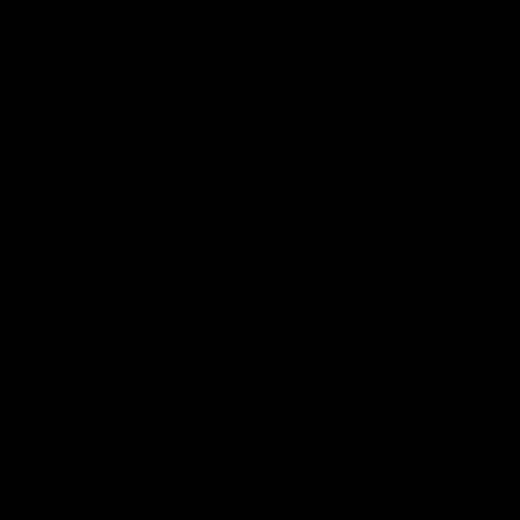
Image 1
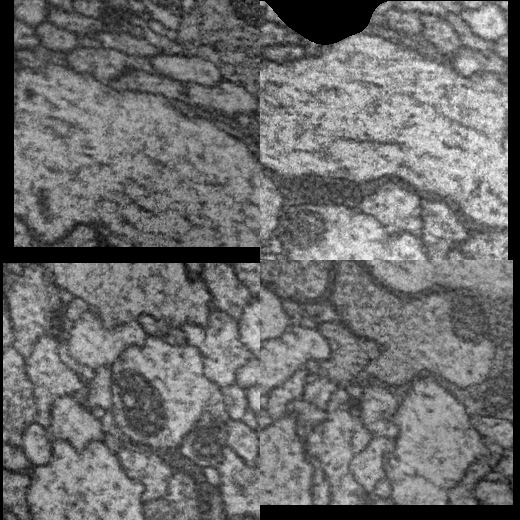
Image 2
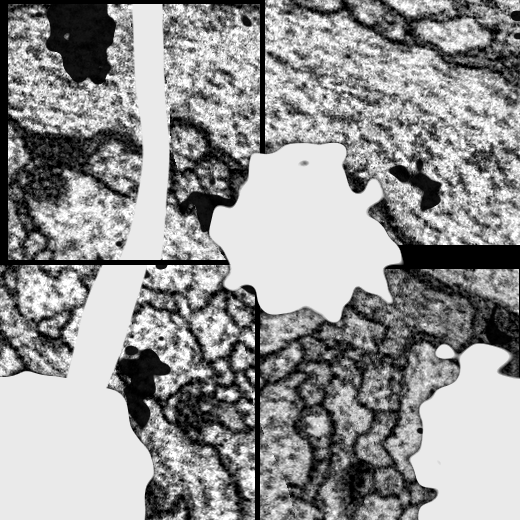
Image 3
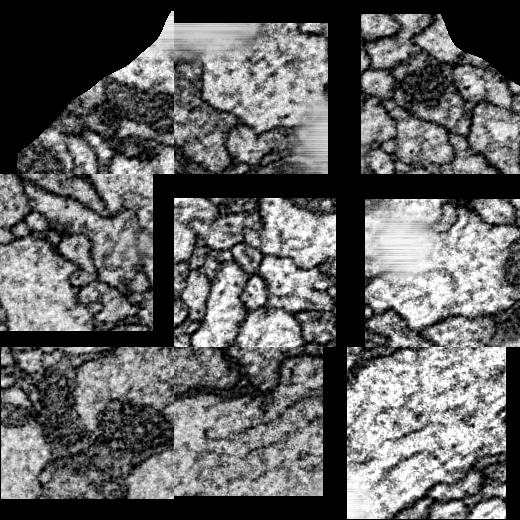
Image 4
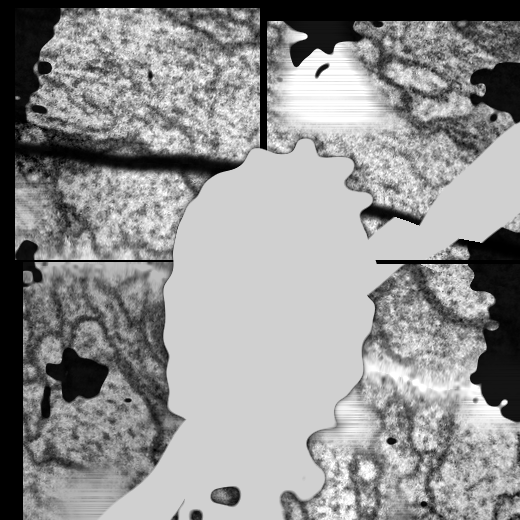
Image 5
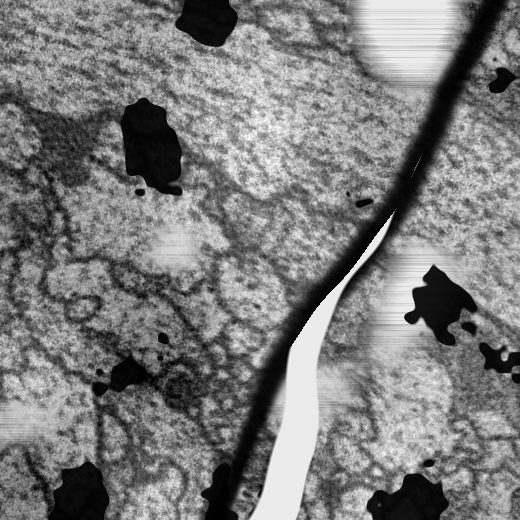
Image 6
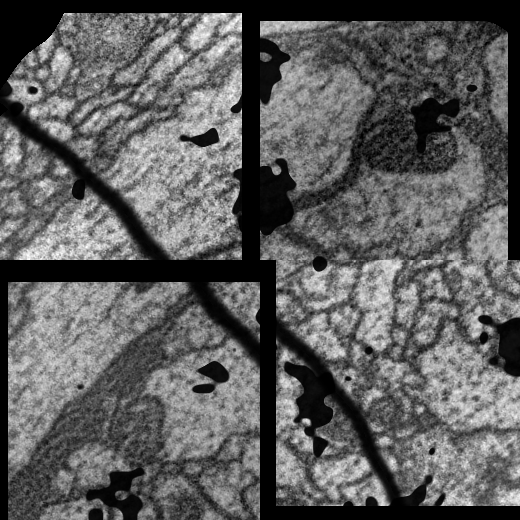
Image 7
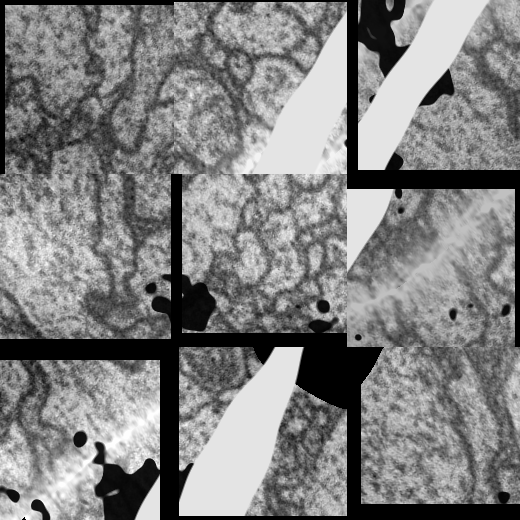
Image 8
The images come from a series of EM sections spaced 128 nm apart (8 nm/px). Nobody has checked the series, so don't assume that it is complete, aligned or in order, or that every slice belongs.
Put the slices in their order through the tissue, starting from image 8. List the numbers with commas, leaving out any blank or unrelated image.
8, 6, 3, 5, 2, 4, 7

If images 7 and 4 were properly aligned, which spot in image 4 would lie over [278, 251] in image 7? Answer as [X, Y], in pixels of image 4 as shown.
[254, 360]

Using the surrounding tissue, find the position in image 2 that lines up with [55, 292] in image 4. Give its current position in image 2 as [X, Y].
[412, 453]

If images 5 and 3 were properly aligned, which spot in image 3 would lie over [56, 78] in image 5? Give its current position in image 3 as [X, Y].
[41, 72]

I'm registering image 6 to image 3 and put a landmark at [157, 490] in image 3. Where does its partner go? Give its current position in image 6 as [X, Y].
[154, 469]

